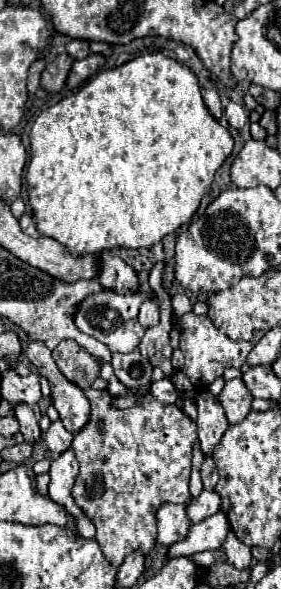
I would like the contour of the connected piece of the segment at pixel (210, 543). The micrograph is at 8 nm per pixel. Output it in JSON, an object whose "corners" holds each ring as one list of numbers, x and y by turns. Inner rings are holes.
{"corners":[[219,511,217,515,211,515,209,519,203,519,197,525,191,525,185,539,173,543,167,549,167,559,173,557,191,557,199,551,215,551,221,549,225,537,229,531,229,521,225,519,225,513]]}

